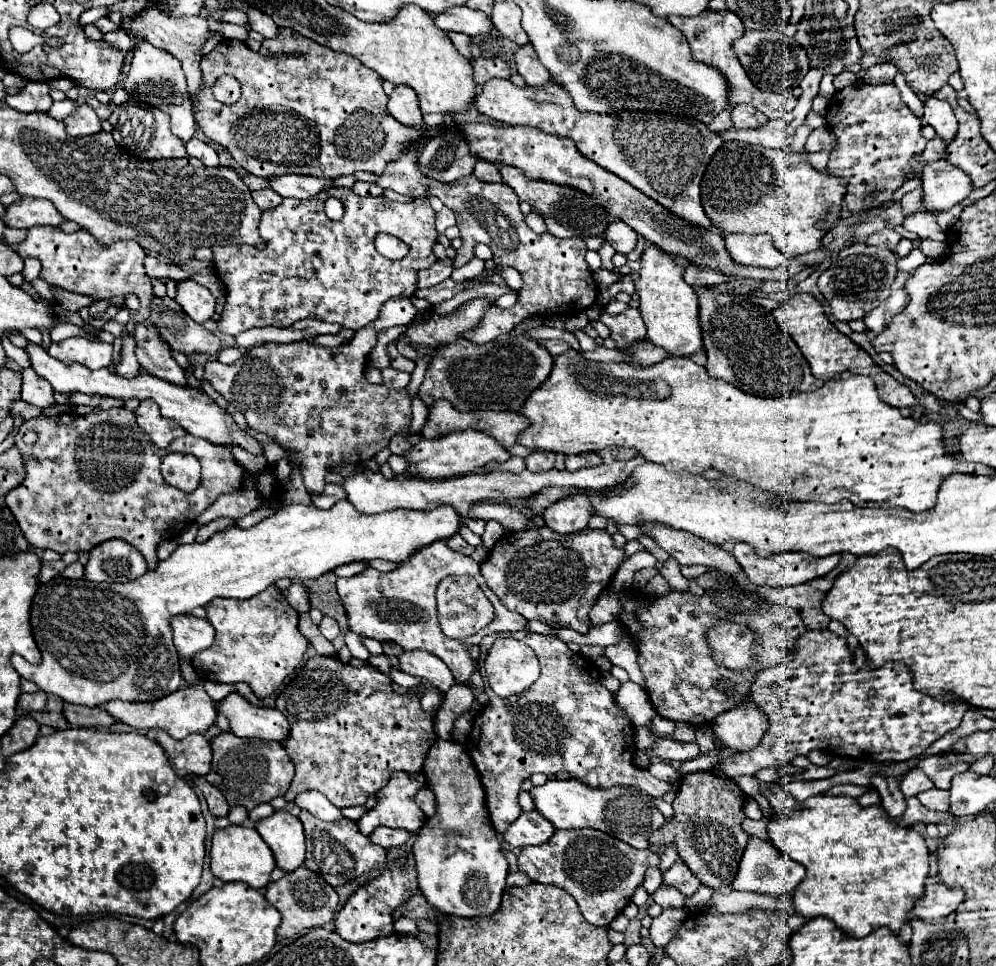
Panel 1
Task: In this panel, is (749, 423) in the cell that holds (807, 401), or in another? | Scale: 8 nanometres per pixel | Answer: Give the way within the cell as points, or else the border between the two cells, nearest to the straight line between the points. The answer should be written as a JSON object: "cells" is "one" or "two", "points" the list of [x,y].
{"cells":"one","points":[[778,411]]}

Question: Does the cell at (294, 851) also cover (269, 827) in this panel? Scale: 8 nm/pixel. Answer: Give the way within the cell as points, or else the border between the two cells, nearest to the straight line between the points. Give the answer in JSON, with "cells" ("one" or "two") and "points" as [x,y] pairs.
{"cells":"one","points":[[279,839]]}

